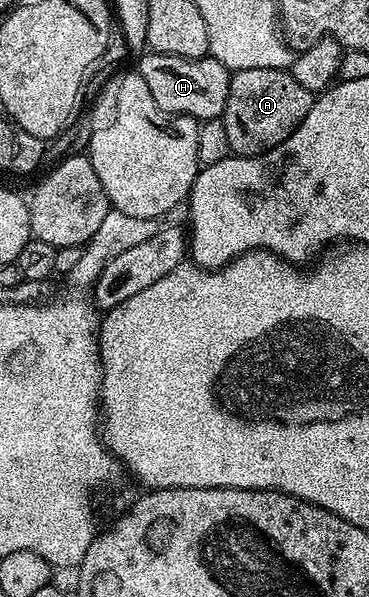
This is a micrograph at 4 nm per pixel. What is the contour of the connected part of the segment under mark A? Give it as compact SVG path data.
M282 68L232 72L230 94L226 98L223 121L233 156L260 156L286 142L290 134L310 114L314 94L307 84L298 82L291 71Z

